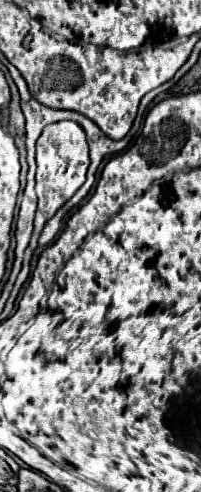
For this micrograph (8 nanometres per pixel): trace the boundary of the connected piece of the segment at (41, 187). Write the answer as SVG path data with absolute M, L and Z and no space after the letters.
M63 120L63 122L55 122L55 124L43 128L43 134L37 140L37 172L35 172L37 184L35 184L35 192L37 192L39 204L37 204L37 214L35 214L35 226L33 226L31 246L39 238L45 222L85 182L87 166L89 166L89 146L87 146L87 138L83 134L83 128L77 122Z

